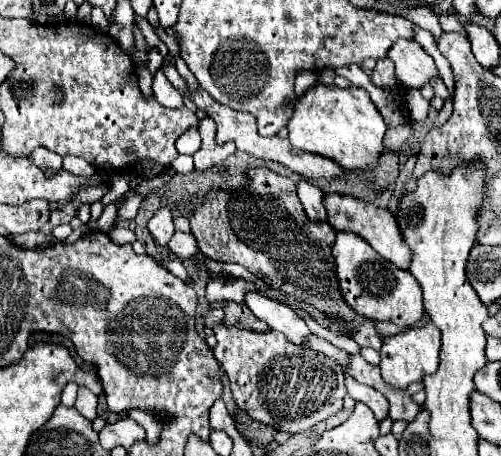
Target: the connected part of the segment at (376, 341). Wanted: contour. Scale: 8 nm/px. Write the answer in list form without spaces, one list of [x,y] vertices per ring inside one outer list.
[[[366,320],[366,324],[360,324],[358,332],[354,332],[352,338],[354,338],[354,342],[358,342],[358,346],[370,346],[374,350],[380,350],[384,344],[384,336],[378,334],[372,320]]]

